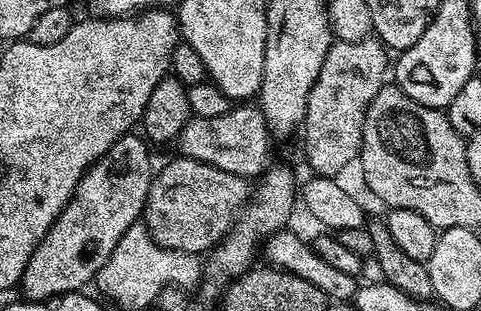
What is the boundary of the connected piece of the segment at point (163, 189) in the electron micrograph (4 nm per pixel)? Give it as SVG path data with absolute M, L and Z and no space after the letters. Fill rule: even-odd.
M183 155L176 159L154 175L143 223L159 246L176 252L205 254L220 243L241 215L241 209L249 202L251 184L246 177L219 170L219 166L209 166Z

